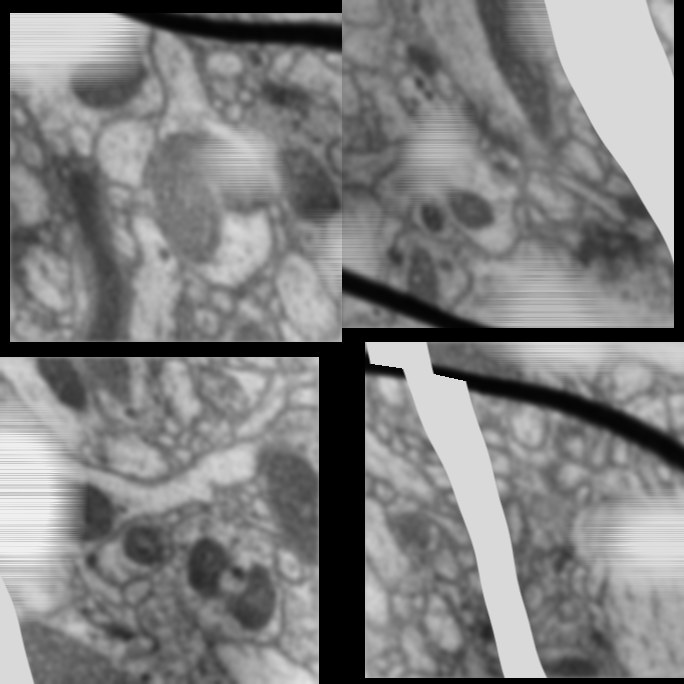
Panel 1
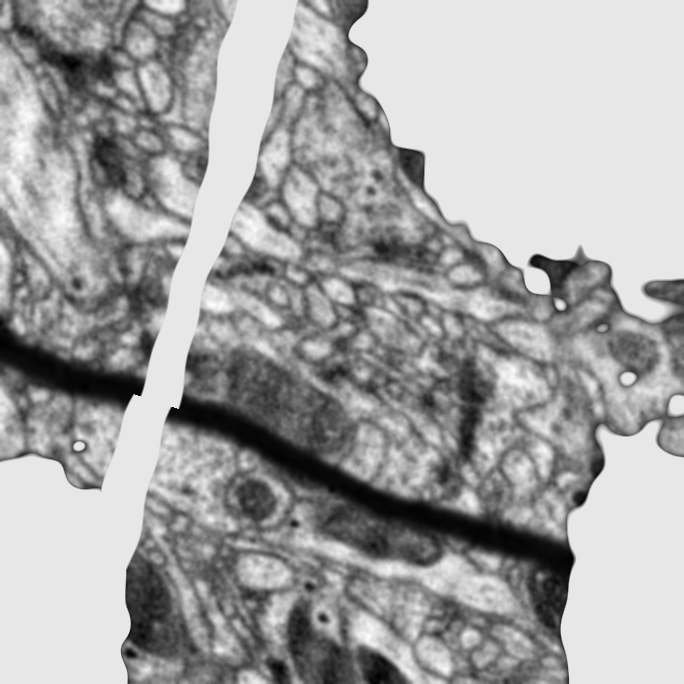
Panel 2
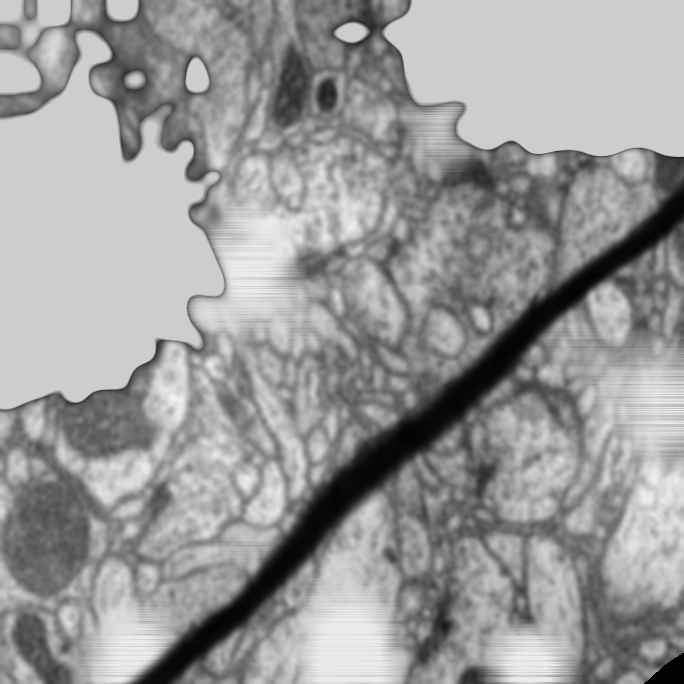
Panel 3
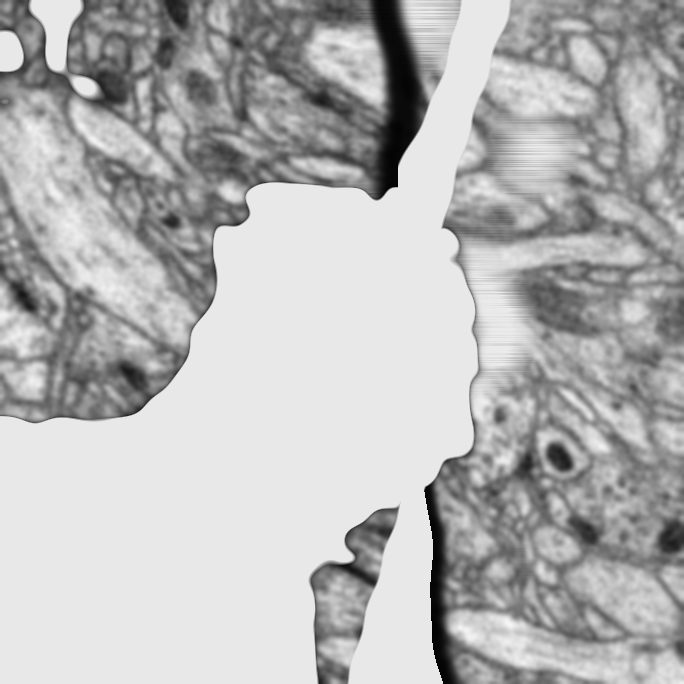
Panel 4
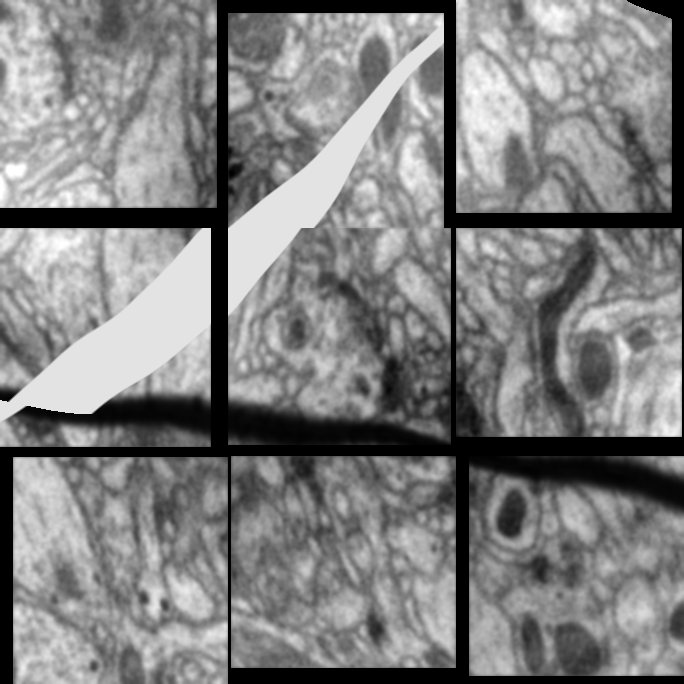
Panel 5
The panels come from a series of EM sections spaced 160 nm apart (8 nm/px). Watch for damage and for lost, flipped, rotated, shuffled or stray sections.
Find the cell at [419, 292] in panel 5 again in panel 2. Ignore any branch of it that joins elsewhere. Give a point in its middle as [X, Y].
[298, 193]

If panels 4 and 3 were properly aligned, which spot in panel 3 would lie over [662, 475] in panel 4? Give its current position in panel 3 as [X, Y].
[285, 2]

